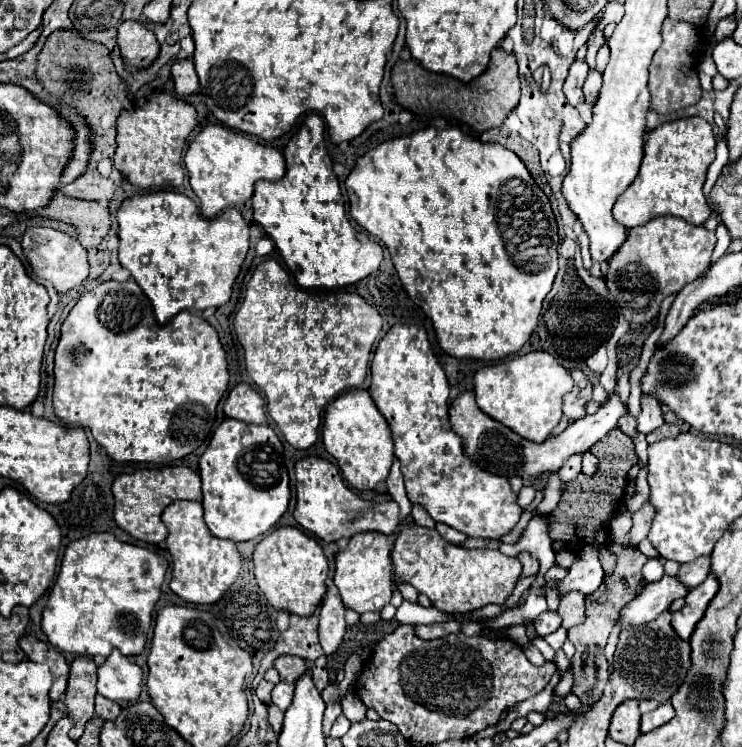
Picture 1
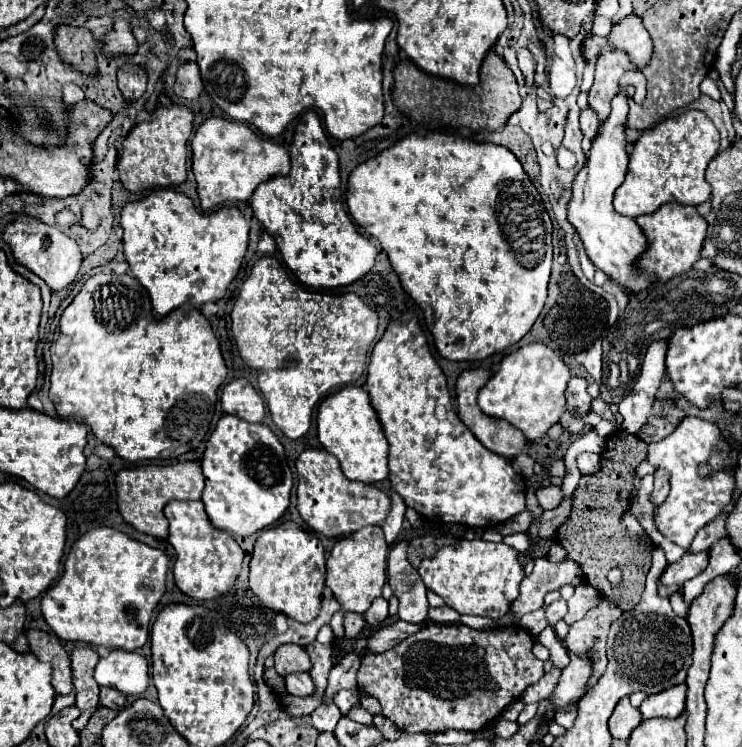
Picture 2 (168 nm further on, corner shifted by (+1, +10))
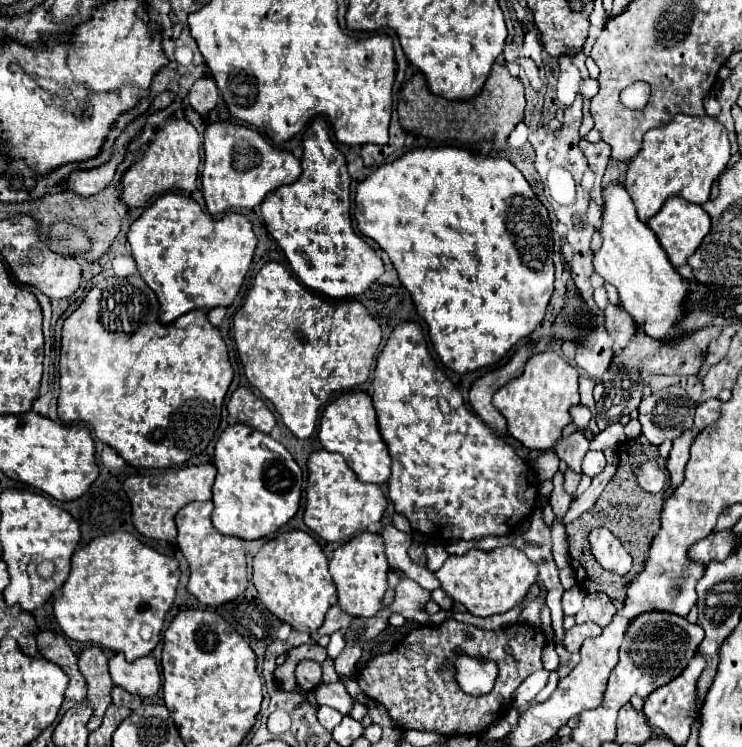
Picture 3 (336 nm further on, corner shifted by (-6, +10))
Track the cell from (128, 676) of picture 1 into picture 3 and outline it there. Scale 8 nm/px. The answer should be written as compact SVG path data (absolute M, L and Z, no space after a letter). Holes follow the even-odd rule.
M124 654L110 660L110 676L116 686L140 698L154 696L160 690L160 670L154 656L142 656L136 662L126 662Z

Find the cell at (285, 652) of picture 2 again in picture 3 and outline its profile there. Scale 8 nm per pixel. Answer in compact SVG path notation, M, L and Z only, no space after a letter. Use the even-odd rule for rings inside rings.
M300 660L298 662L296 680L304 692L310 692L312 688L316 688L320 682L320 676L322 676L322 668L318 662L314 662L314 660Z

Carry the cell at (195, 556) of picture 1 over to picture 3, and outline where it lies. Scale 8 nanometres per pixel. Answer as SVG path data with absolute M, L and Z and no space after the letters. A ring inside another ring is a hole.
M192 502L186 504L176 514L176 526L178 526L178 548L182 550L184 558L190 566L190 582L188 590L206 606L220 606L236 596L240 596L246 586L246 552L242 546L242 540L232 536L222 536L210 520L212 514L212 502Z

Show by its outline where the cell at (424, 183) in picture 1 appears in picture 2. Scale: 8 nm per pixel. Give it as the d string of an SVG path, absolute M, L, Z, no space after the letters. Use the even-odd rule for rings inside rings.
M431 130L425 136L409 134L401 140L397 140L391 148L379 152L377 156L373 156L373 158L361 162L357 168L353 168L353 172L349 174L349 182L347 182L347 208L349 208L349 214L353 216L353 220L365 232L369 232L371 236L375 236L381 242L383 250L387 252L387 256L391 260L393 270L401 278L401 286L405 288L405 292L409 292L409 296L425 312L425 324L427 324L429 332L433 334L437 352L443 358L483 360L495 352L503 352L507 346L517 344L531 330L537 316L541 314L541 308L547 298L547 282L549 282L549 274L551 274L553 224L551 224L551 218L547 214L543 200L537 196L537 188L533 186L533 182L529 180L521 162L509 148L497 146L497 144L471 142L467 138L454 136L452 133L439 132L439 130Z

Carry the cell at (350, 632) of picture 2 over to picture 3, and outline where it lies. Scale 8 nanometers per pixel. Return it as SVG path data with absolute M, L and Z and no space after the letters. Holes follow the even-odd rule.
M360 644L346 646L346 648L342 650L342 654L334 660L336 674L338 674L338 676L342 676L342 678L348 678L348 676L356 674L354 670L356 670L356 664L358 664L360 656L362 656L362 648L360 648Z

